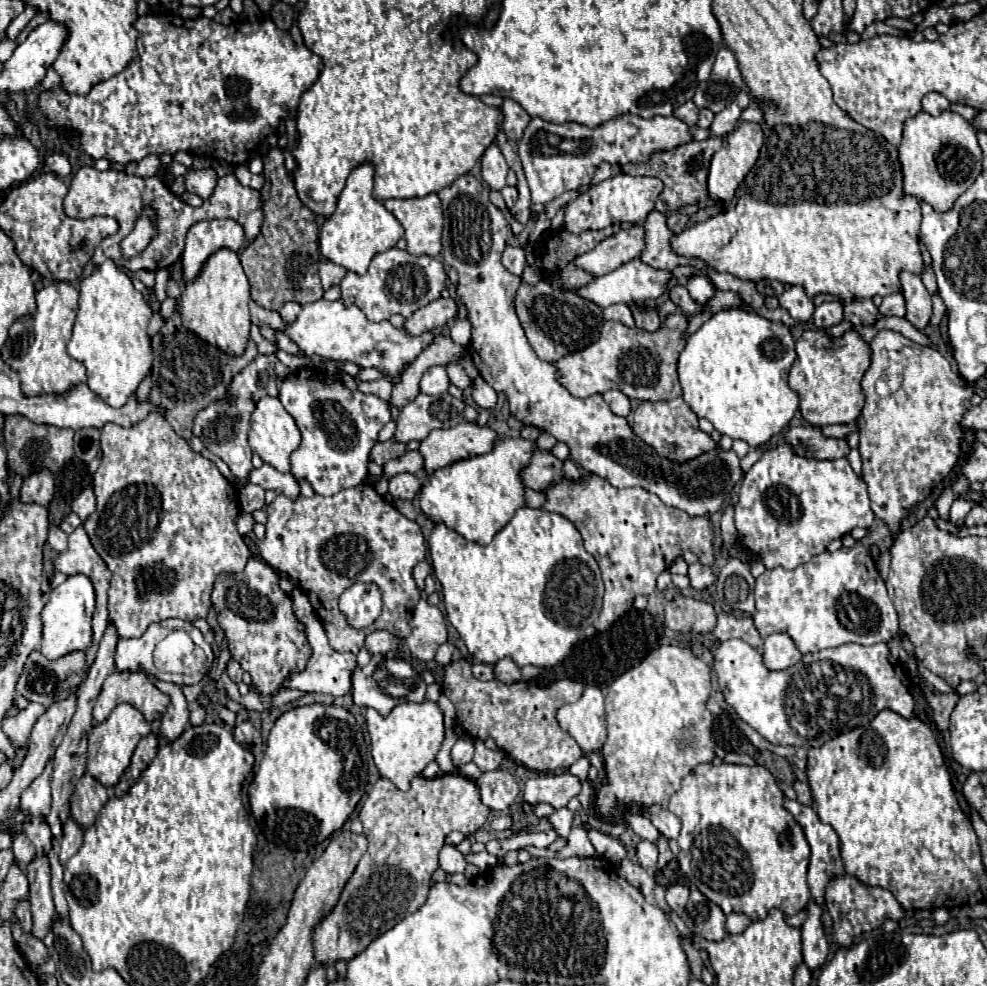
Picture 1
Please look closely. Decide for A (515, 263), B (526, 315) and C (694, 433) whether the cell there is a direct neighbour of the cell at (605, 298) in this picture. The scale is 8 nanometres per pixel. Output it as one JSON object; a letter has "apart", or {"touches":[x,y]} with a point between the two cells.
{"A":"apart","B":{"touches":[587,299]},"C":"apart"}

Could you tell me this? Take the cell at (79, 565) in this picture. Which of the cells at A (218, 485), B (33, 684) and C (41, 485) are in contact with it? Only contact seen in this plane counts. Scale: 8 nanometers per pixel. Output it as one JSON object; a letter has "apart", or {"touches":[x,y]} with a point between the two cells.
{"A":{"touches":[105,563]},"B":{"touches":[86,659]},"C":"apart"}

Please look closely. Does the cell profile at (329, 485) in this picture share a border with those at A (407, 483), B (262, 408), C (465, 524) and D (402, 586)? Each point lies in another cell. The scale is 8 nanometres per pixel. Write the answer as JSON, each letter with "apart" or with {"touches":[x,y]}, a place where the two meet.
{"A":"apart","B":{"touches":[297,429]},"C":"apart","D":{"touches":[341,490]}}

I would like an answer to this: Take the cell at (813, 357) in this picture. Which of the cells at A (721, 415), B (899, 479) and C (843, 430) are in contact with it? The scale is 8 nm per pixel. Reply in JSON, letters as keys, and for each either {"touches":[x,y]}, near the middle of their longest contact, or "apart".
{"A":{"touches":[788,377]},"B":{"touches":[863,404]},"C":{"touches":[837,424]}}

